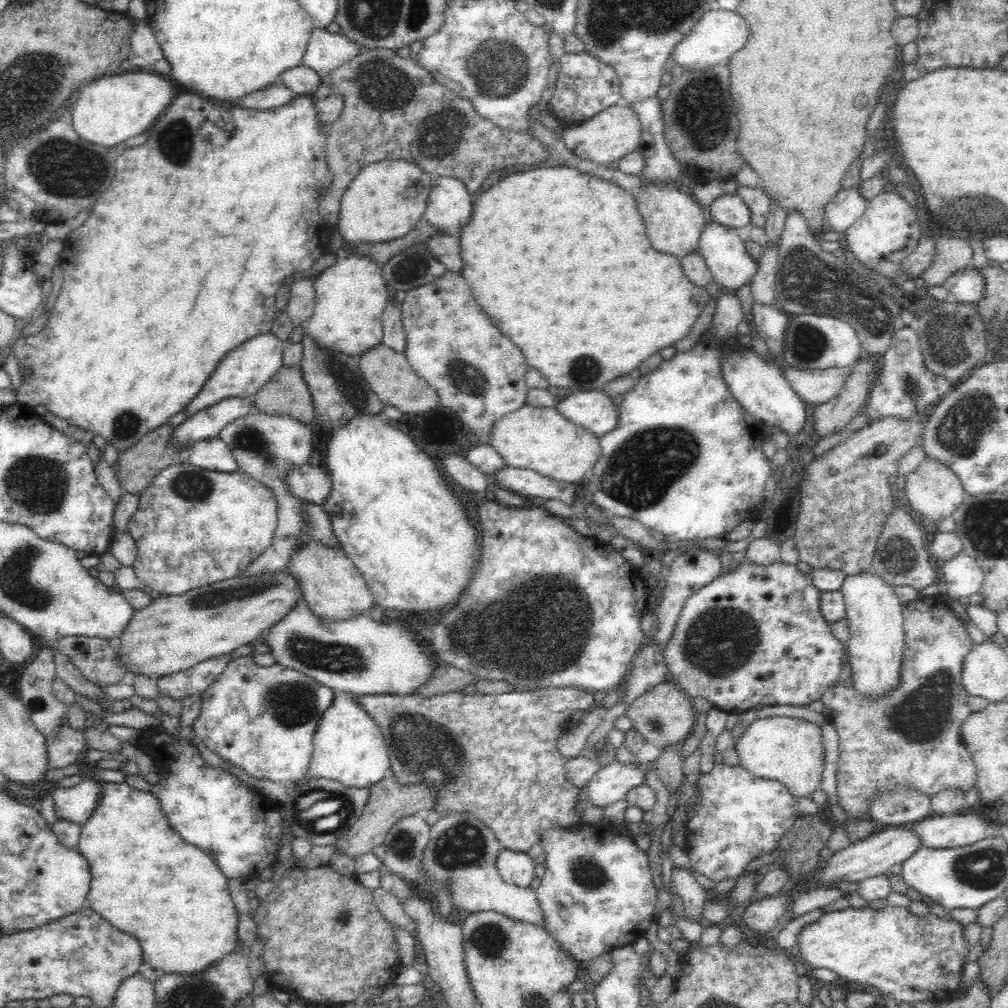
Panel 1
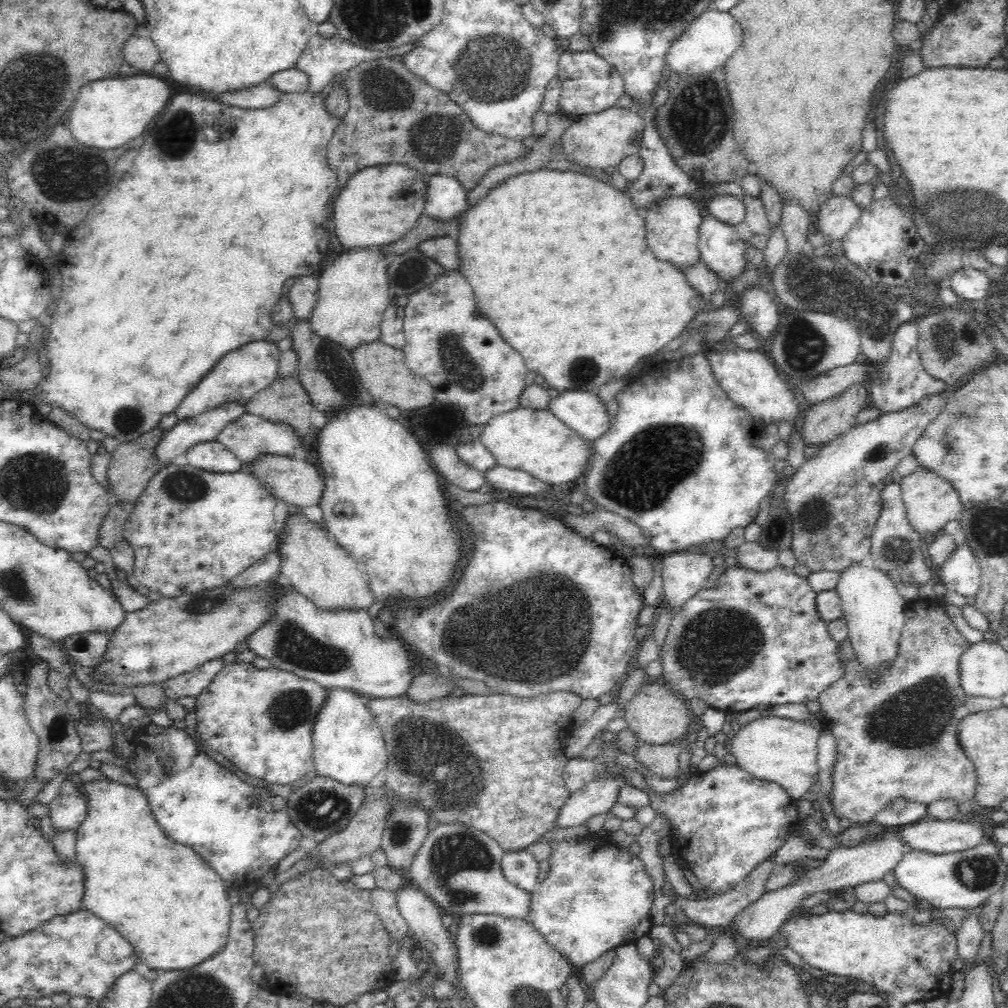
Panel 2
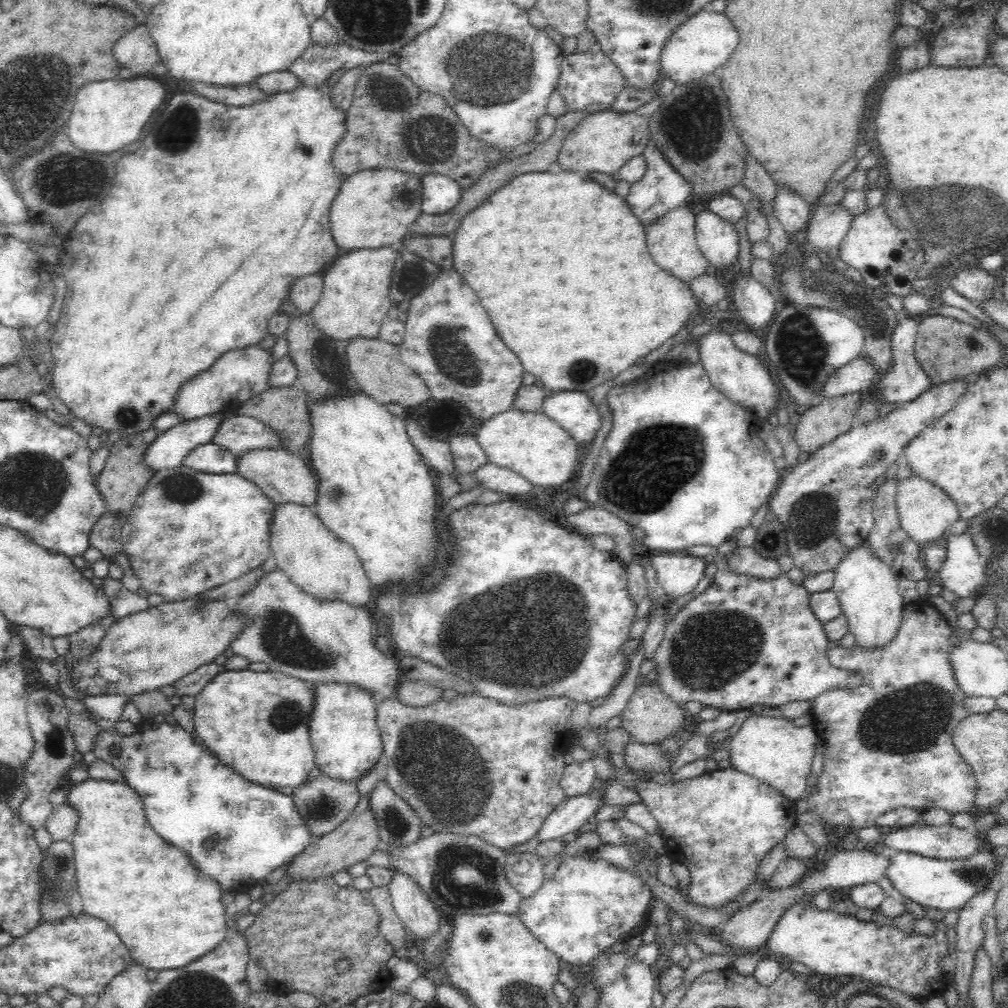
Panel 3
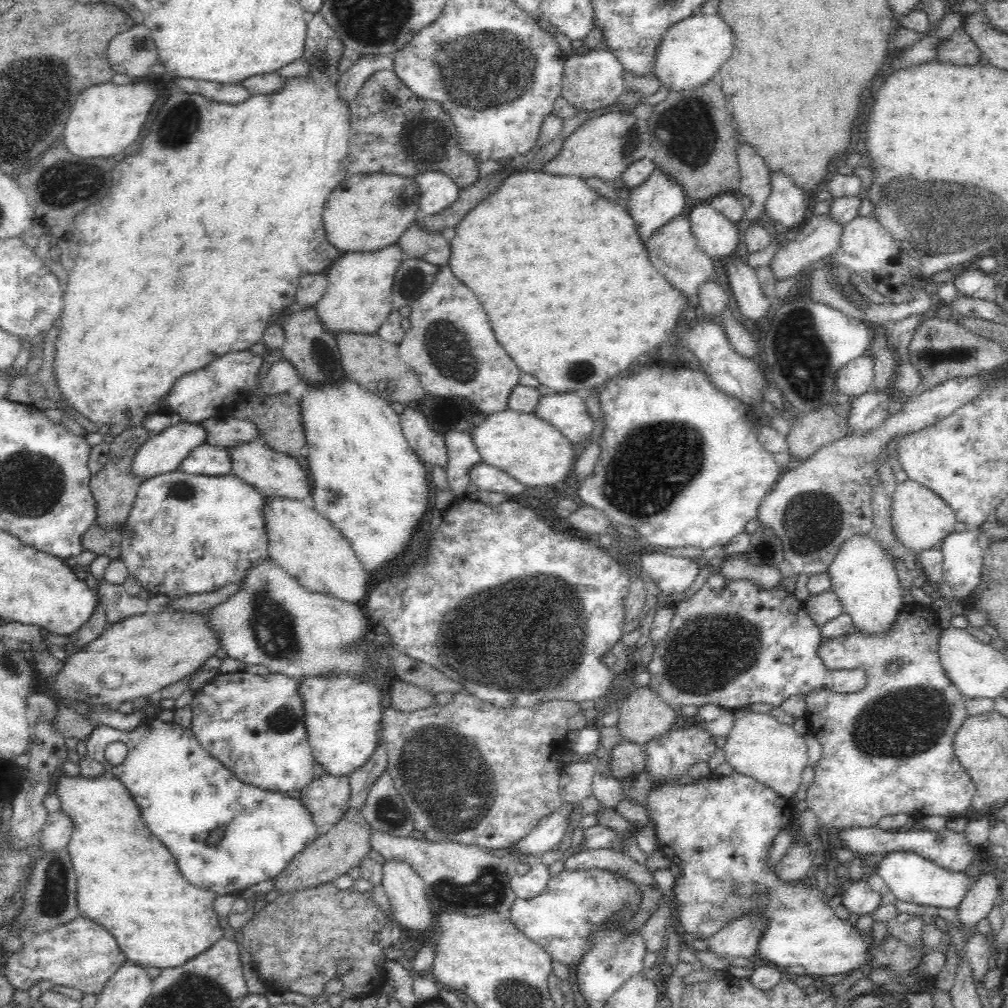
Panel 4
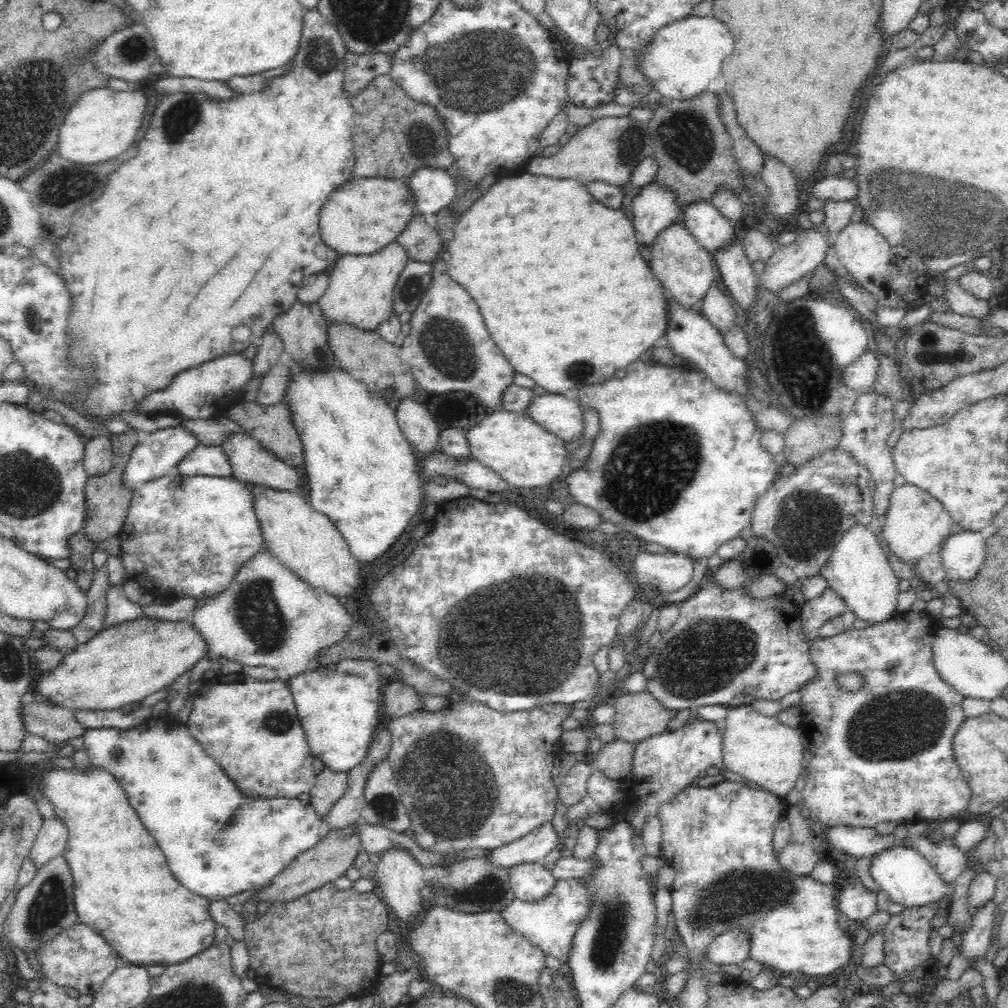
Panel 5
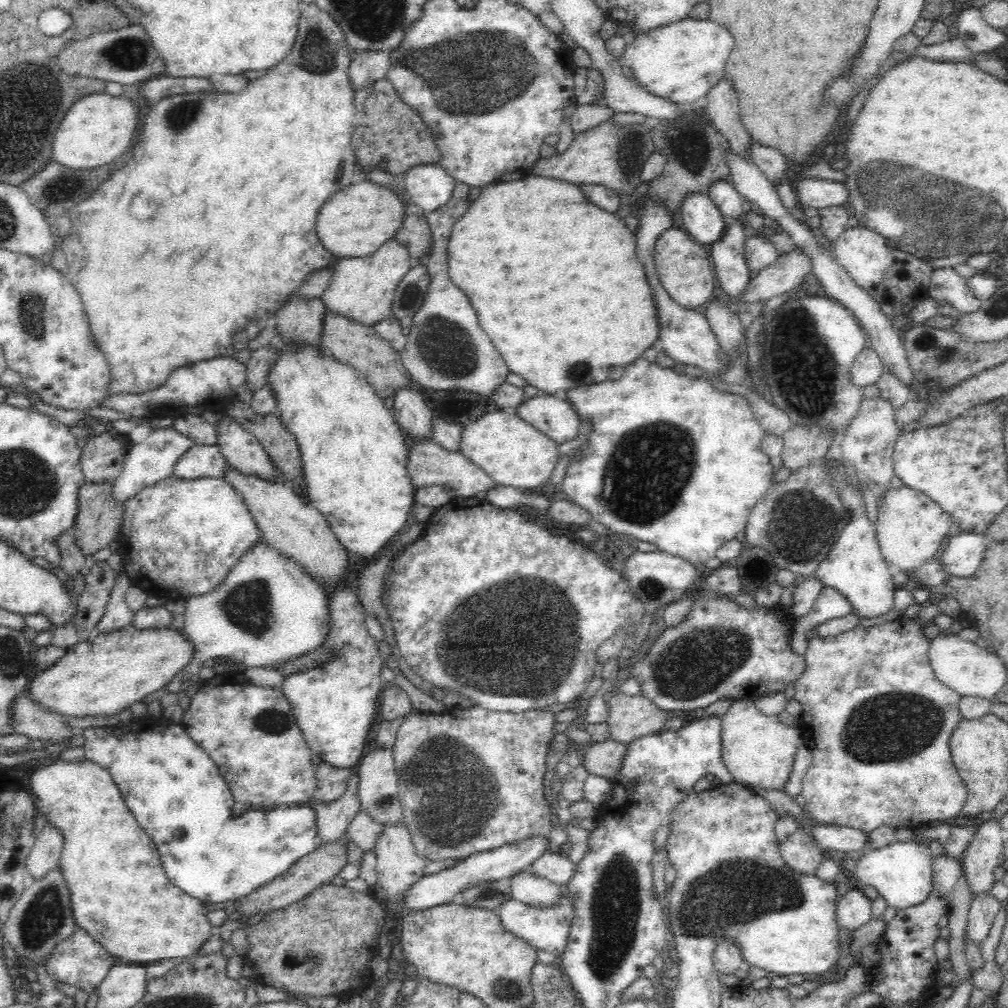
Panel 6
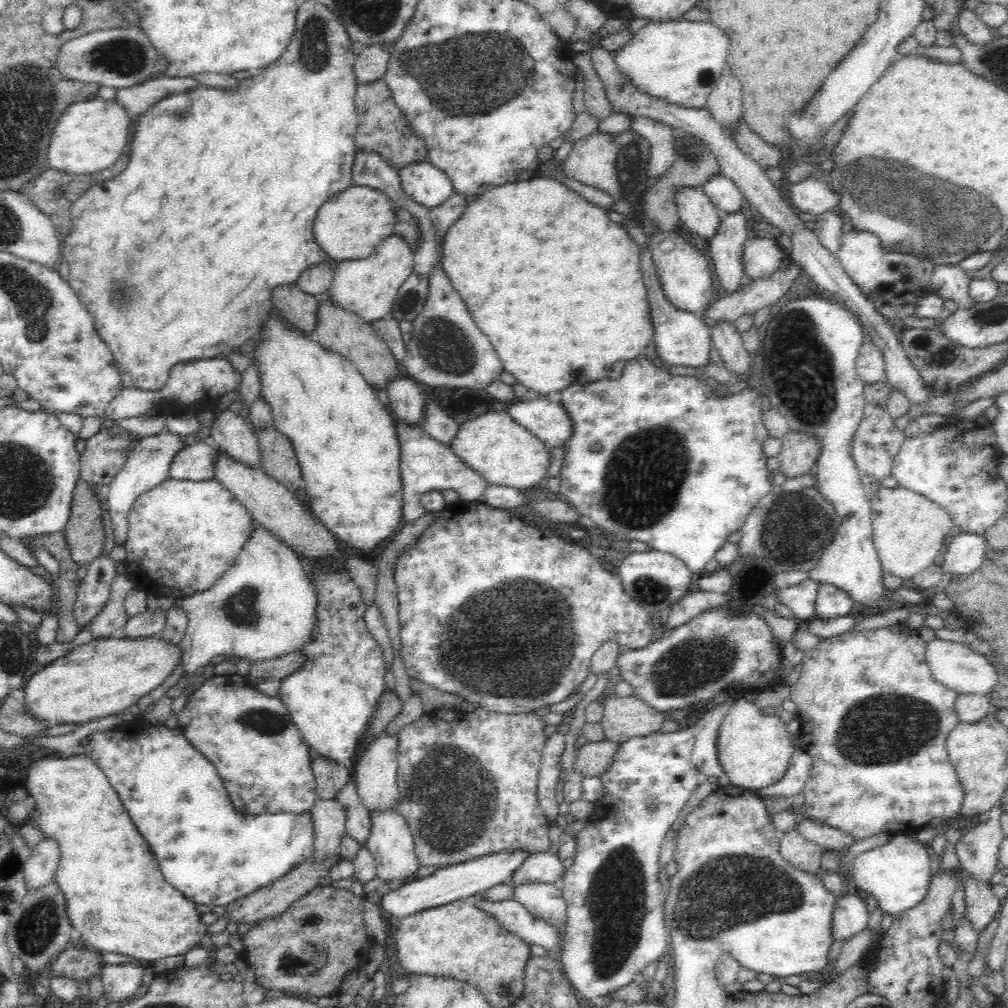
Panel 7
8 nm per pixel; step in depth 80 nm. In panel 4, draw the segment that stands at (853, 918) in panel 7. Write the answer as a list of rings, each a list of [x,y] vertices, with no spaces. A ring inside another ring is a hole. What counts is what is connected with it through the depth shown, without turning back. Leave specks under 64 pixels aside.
[[[854,881],[844,890],[841,905],[855,918],[870,915],[882,905],[880,895],[867,882]]]

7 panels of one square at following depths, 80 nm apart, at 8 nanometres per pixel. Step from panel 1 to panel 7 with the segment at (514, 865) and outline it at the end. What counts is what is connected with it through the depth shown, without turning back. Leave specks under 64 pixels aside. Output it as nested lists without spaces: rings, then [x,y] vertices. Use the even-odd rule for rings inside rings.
[[[555,883],[524,884],[514,890],[514,900],[531,916],[538,917],[555,927],[561,938],[562,952],[566,944],[568,920],[566,900],[560,887]]]

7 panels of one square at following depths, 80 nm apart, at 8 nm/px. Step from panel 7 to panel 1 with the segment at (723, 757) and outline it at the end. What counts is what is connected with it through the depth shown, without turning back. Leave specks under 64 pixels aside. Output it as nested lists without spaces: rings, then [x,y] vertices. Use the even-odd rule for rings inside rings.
[[[774,715],[755,719],[738,740],[733,740],[740,766],[749,770],[754,777],[767,778],[784,784],[795,797],[810,796],[819,788],[822,776],[822,733],[817,723],[806,719],[792,718],[789,715]]]

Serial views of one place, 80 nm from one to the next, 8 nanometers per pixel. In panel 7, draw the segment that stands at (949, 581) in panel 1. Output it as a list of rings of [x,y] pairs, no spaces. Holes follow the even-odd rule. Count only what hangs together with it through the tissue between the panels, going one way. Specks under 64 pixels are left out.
[[[956,530],[939,558],[939,564],[944,572],[969,575],[980,568],[986,549],[984,535]]]

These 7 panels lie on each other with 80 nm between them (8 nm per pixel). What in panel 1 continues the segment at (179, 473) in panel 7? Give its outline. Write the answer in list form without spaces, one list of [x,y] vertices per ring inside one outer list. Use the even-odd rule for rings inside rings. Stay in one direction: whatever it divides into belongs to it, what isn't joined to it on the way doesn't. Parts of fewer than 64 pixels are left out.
[[[217,436],[190,444],[189,464],[206,470],[234,472],[240,470],[236,458]]]

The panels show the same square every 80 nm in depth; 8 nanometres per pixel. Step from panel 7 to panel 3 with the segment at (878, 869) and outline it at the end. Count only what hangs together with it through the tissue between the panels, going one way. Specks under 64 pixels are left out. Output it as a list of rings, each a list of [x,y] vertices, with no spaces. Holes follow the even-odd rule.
[[[990,846],[984,852],[976,851],[970,858],[954,860],[924,858],[921,854],[896,851],[885,878],[892,883],[899,899],[908,899],[922,907],[954,911],[962,909],[970,898],[997,883],[1000,862],[1001,859]]]

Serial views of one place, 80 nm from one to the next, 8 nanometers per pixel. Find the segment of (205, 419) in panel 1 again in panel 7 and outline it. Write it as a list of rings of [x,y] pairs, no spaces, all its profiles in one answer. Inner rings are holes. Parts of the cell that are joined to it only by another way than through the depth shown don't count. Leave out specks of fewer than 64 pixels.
[[[168,430],[152,436],[141,437],[134,450],[130,452],[130,456],[128,456],[128,460],[126,460],[122,470],[119,470],[112,482],[105,487],[105,502],[108,505],[107,508],[112,520],[117,544],[123,544],[127,539],[129,512],[134,501],[142,493],[152,490],[168,478],[168,468],[170,468],[174,456],[185,448],[180,437],[181,435],[174,434]]]

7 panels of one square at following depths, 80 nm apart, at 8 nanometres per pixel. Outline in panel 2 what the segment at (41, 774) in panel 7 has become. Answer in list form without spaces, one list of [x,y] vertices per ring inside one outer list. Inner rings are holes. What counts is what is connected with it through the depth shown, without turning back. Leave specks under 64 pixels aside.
[[[94,779],[79,783],[78,791],[86,797],[86,818],[76,829],[75,843],[75,860],[85,874],[82,908],[112,924],[120,934],[126,934],[138,946],[134,950],[138,960],[156,970],[192,968],[223,950],[229,940],[232,904],[221,876],[192,847],[178,844],[162,833],[138,787]]]

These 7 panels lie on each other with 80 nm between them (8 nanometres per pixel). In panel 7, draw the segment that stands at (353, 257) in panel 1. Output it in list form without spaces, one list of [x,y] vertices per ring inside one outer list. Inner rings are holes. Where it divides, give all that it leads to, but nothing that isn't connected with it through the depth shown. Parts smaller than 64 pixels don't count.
[[[390,234],[366,258],[335,262],[334,280],[326,291],[338,306],[355,312],[362,320],[372,322],[390,313],[402,283],[414,273],[413,250],[405,238]]]

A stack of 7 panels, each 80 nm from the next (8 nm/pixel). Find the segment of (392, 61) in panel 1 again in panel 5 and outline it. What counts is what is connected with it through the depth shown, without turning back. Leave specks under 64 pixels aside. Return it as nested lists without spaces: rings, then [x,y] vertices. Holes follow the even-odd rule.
[[[389,74],[378,75],[359,94],[352,96],[351,105],[354,107],[354,124],[351,136],[352,151],[355,155],[353,178],[408,178],[415,170],[422,167],[444,169],[450,174],[458,176],[453,171],[456,159],[450,154],[449,130],[446,130],[442,117],[437,114],[433,106],[414,102],[405,93],[405,90],[390,78]]]

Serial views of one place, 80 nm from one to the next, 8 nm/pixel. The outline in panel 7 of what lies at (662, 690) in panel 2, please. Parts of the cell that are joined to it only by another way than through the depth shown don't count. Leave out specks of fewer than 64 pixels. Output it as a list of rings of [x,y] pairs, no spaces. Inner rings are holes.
[[[633,695],[606,697],[602,702],[600,725],[604,738],[613,743],[626,742],[634,736],[652,734],[660,730],[668,714],[656,710]]]

